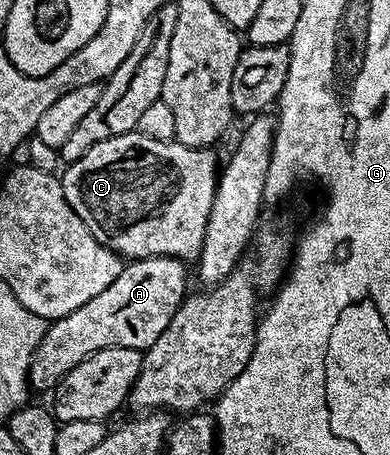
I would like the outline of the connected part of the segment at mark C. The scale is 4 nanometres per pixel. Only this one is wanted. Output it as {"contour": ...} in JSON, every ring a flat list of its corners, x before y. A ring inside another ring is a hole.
{"contour":[[136,132,124,134,123,136,115,136,111,140,103,140,99,144,95,144,95,148,91,148,91,152,87,152,79,160,70,162,64,167,65,174,62,173,60,175,63,196,67,200,67,204,71,204,75,216,79,216,79,220,83,220,83,224,87,224,91,236,95,236,95,240,99,240,99,244,103,244,108,250,113,251,114,254,120,256,122,259,180,258,186,264,193,264,201,257,203,236,207,232,207,220,211,216,211,204,215,200,215,192,217,191,219,161,217,162,217,158,213,153,212,149,196,150,176,140,172,142,147,140,147,136]]}

